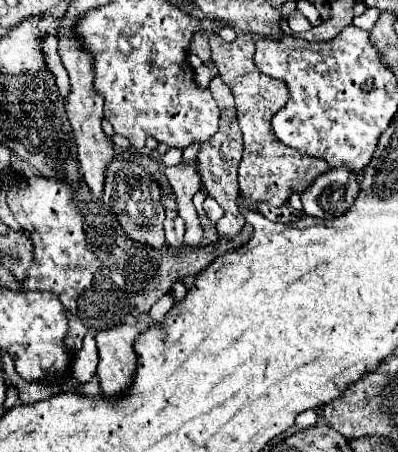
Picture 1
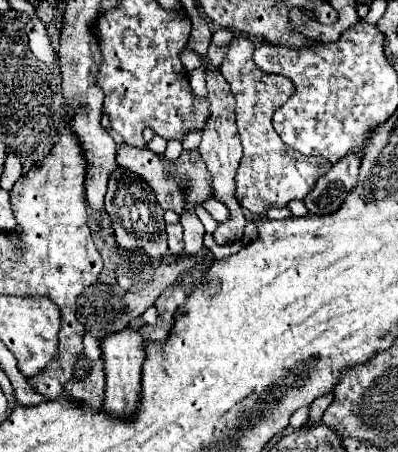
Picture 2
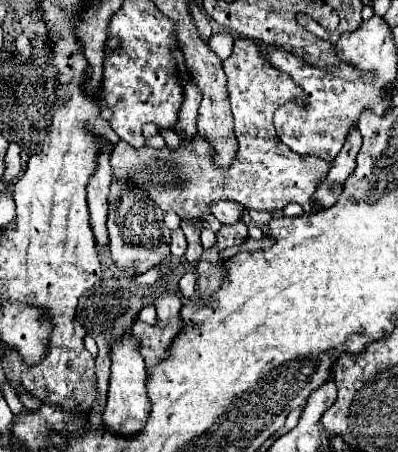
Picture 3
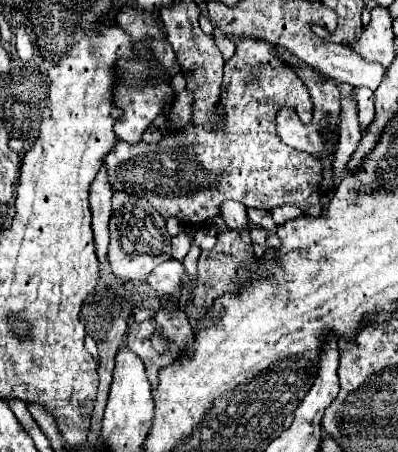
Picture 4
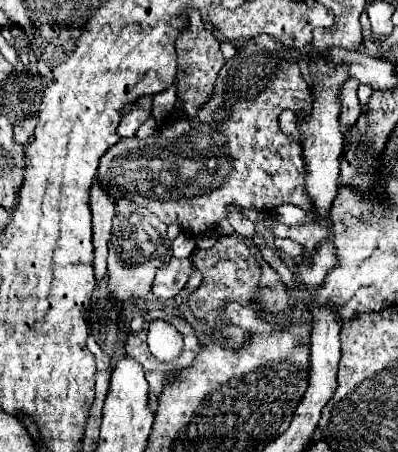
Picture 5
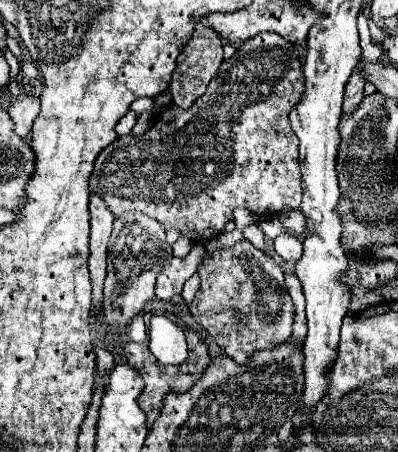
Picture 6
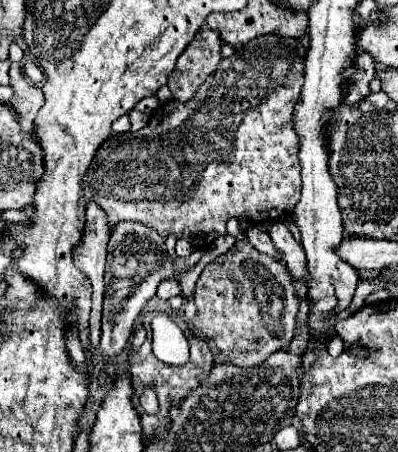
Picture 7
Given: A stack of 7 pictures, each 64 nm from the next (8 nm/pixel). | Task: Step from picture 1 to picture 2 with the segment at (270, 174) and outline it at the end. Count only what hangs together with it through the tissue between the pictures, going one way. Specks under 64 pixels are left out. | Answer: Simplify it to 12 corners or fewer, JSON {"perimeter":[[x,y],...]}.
{"perimeter":[[236,36],[220,72],[236,98],[244,156],[234,196],[264,216],[304,200],[332,164],[288,148],[272,114],[286,76]]}

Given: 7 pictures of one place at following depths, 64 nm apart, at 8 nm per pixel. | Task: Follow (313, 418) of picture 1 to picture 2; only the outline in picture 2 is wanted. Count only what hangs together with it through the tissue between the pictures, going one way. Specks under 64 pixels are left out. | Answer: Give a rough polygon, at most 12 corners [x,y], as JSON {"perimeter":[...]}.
{"perimeter":[[308,407],[298,409],[291,416],[289,426],[302,428],[308,423]]}

